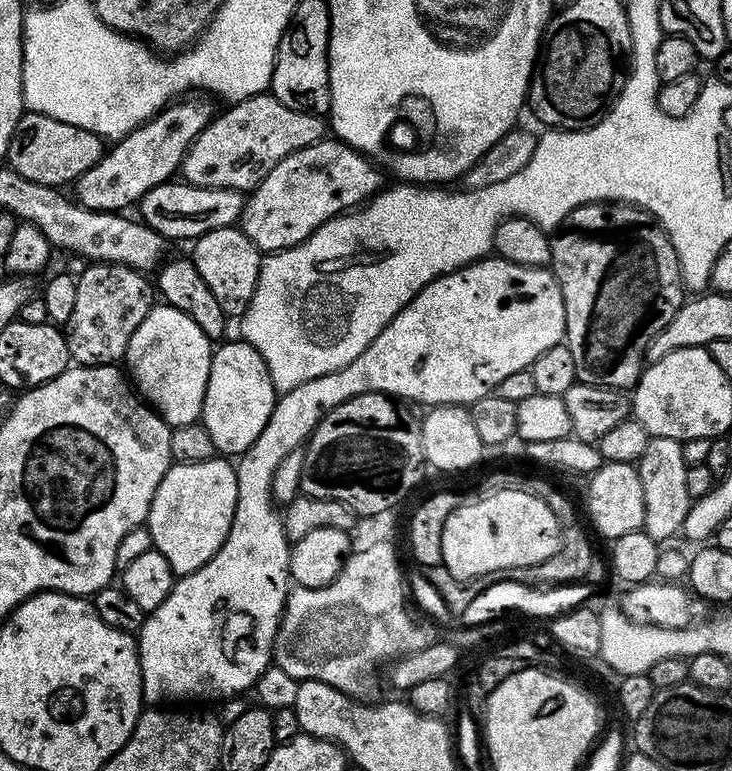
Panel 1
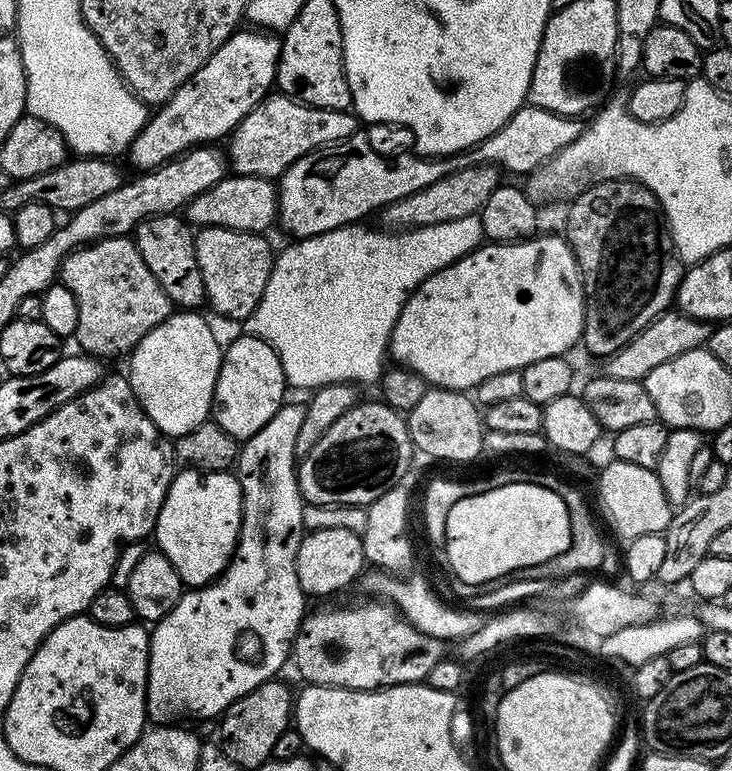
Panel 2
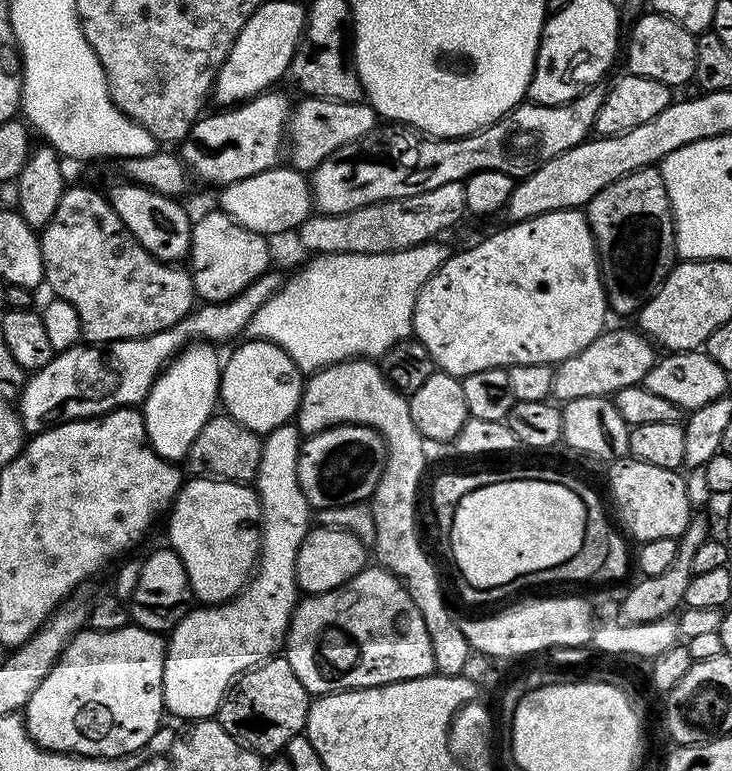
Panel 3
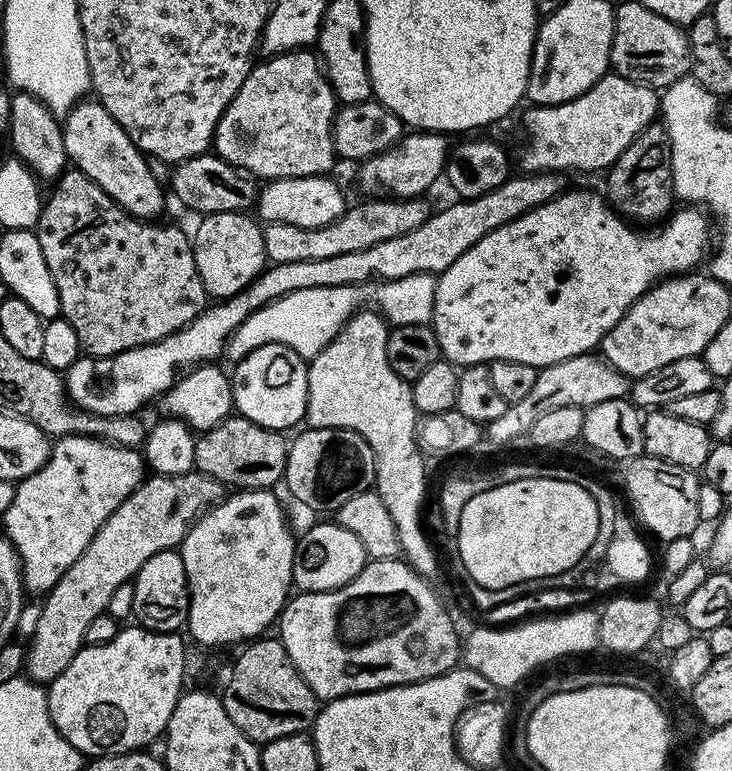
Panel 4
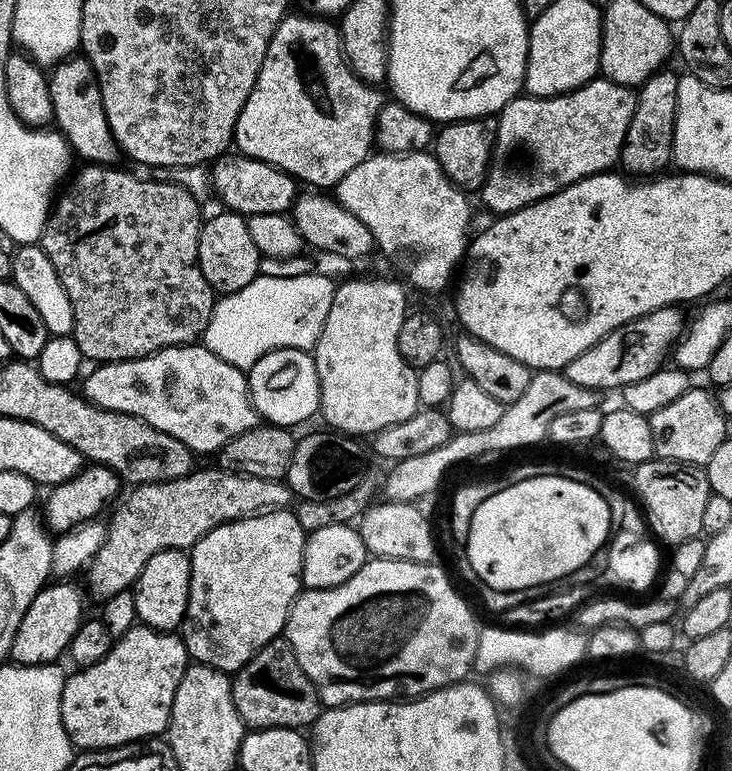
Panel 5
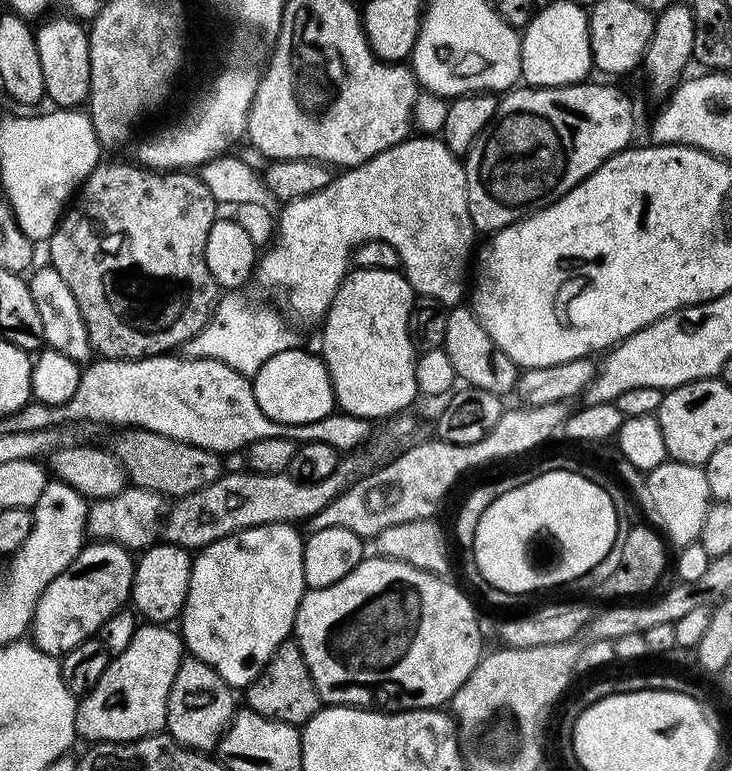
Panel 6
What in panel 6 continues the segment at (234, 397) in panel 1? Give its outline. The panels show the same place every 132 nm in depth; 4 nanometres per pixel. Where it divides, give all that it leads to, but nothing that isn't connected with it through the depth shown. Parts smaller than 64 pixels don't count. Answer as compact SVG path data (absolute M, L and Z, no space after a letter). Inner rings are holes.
M297 346L274 354L274 358L266 361L250 380L262 414L270 414L270 418L283 424L318 422L318 418L326 418L336 408L328 367L319 355L311 356L302 348Z

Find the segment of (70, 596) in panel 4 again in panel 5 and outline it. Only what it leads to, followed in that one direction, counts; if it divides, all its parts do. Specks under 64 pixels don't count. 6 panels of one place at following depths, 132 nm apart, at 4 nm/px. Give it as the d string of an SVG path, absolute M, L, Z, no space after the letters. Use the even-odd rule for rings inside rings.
M213 466L213 468L204 468L199 470L193 470L188 473L187 476L182 478L174 478L173 480L163 480L162 482L154 482L153 484L138 484L131 489L132 492L124 501L120 504L120 509L112 516L112 521L107 521L107 532L105 534L105 541L102 542L101 549L94 554L91 561L89 561L86 567L86 573L88 573L88 584L86 588L89 593L92 592L97 596L97 601L103 602L111 598L114 594L119 592L127 592L135 585L136 580L142 574L142 566L146 566L146 562L150 562L150 558L154 558L154 554L158 554L158 550L170 550L171 548L182 548L185 550L191 550L195 544L198 543L203 536L210 530L214 530L218 526L222 526L226 522L231 520L241 520L247 516L255 516L258 512L265 510L284 510L289 507L288 504L291 500L294 500L294 493L291 488L288 487L284 480L271 480L270 478L254 478L253 476L247 476L246 474L234 474L233 472L227 472L225 468L219 466Z

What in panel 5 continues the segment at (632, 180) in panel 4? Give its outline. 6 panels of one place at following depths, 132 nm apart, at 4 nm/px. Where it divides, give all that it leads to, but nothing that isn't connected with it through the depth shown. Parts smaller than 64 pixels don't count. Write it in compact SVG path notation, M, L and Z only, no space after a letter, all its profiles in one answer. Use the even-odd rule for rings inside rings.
M661 70L650 74L646 82L639 85L636 92L634 118L630 118L630 126L626 130L624 145L620 151L619 167L625 173L636 178L652 178L663 173L667 164L673 163L672 139L676 125L676 111L678 110L678 86L680 76L677 73Z

